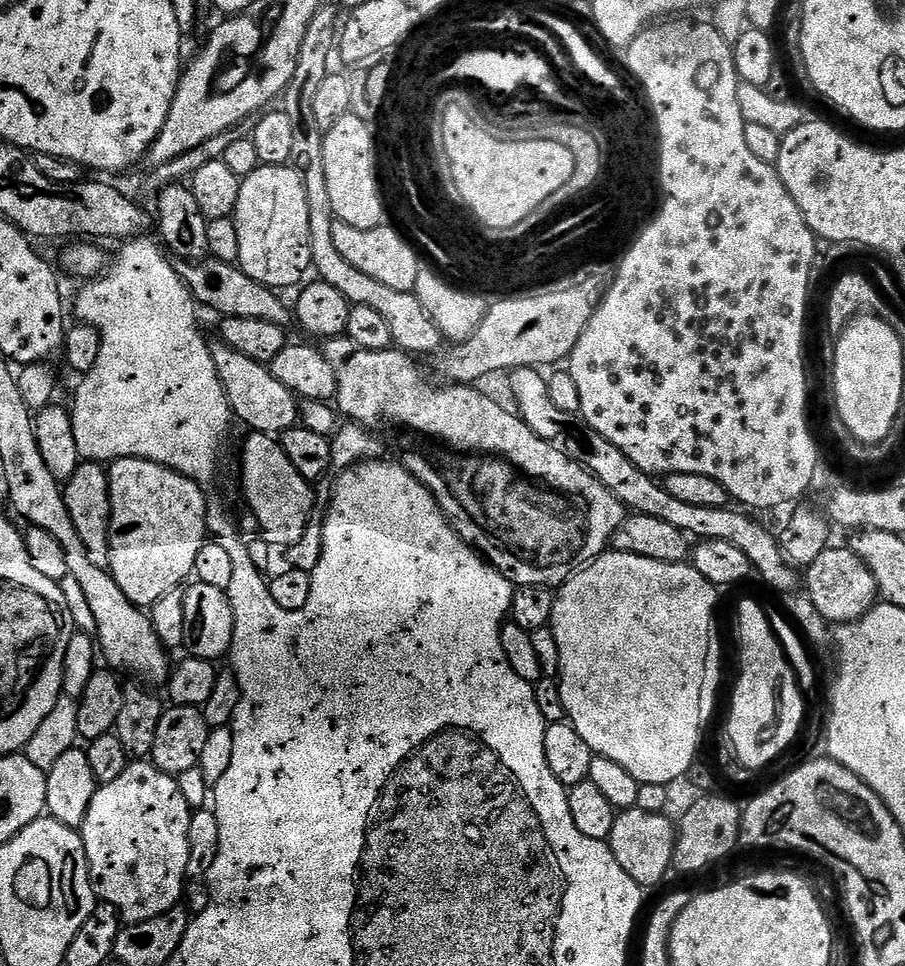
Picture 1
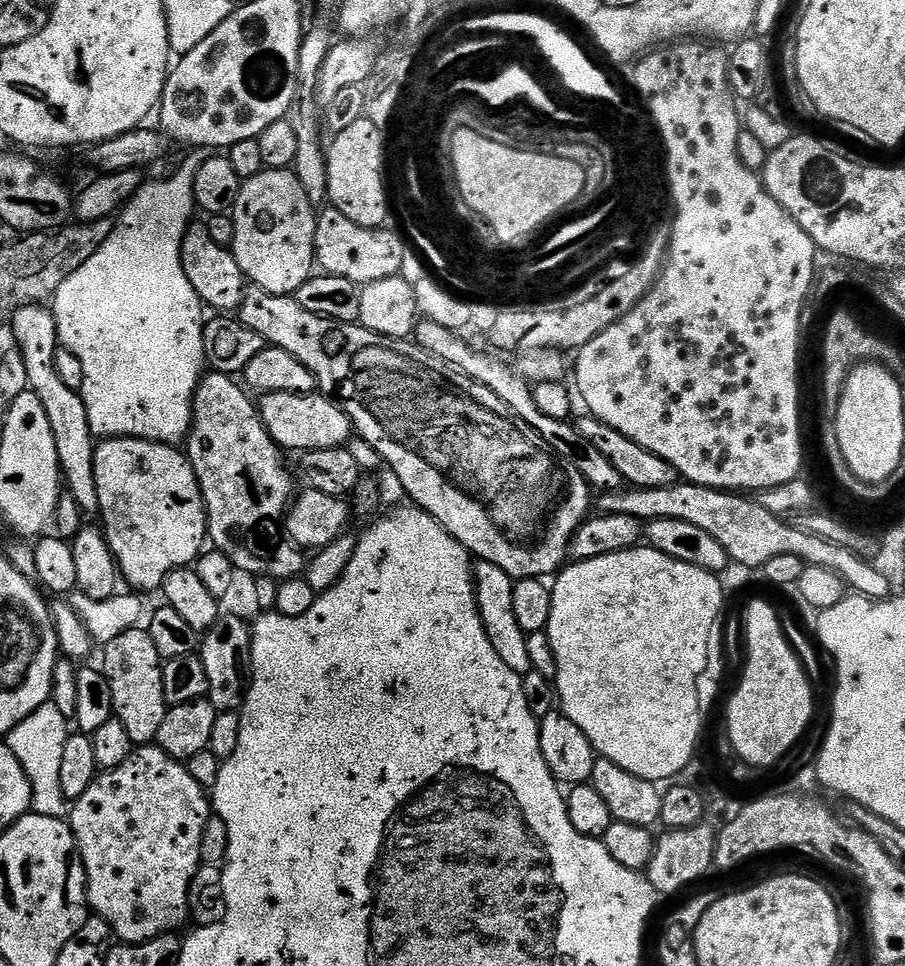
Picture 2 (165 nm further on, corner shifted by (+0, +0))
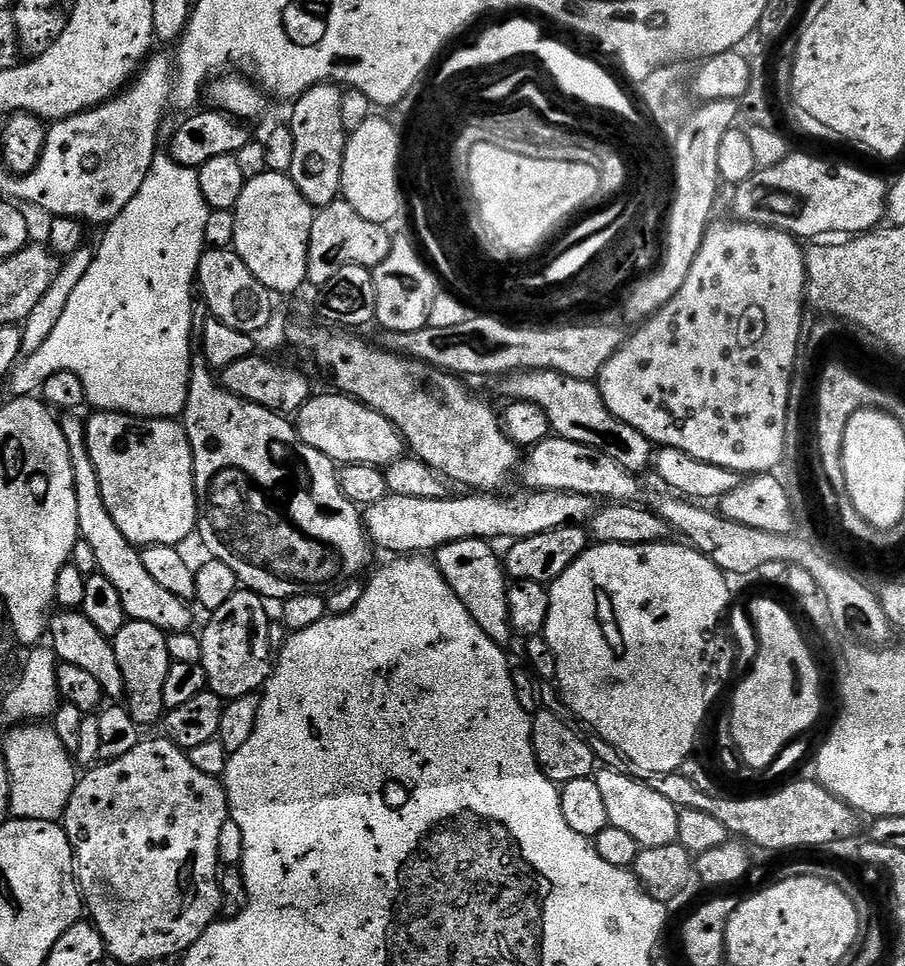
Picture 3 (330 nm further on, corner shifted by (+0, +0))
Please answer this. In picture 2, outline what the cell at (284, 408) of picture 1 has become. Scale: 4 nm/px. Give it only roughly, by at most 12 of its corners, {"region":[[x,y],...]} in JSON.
{"region":[[266,392],[260,417],[281,449],[343,448],[350,418],[323,394]]}

